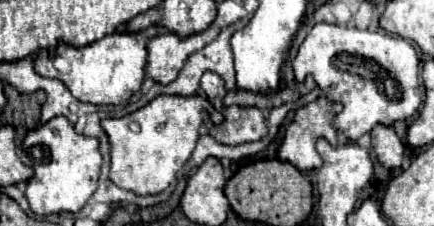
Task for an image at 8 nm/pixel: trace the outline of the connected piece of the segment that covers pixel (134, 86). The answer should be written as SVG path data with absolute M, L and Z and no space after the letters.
M148 27L136 33L112 33L80 49L60 43L53 58L48 51L38 51L34 69L42 77L62 81L78 101L94 105L122 105L140 89L144 81L146 43L156 33L158 27Z

